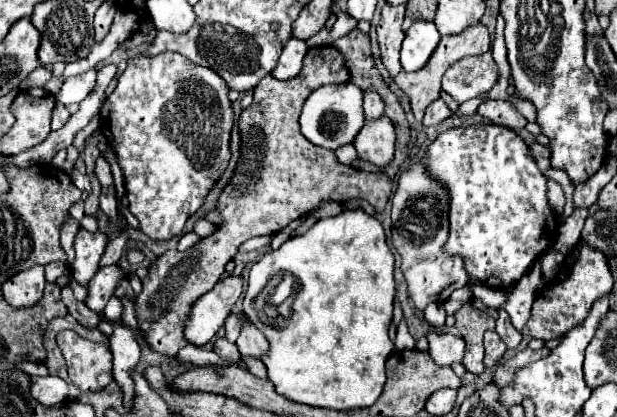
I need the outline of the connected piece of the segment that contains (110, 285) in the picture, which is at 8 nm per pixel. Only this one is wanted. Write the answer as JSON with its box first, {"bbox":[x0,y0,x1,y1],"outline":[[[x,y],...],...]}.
{"bbox":[86,263,128,313],"outline":[[[116,263],[100,267],[98,273],[94,275],[94,281],[90,281],[86,305],[96,313],[102,311],[122,279],[128,279],[128,273],[124,269],[120,269]]]}

